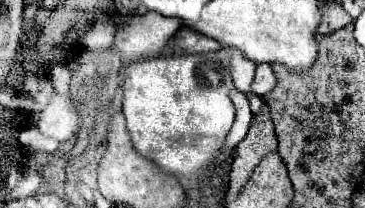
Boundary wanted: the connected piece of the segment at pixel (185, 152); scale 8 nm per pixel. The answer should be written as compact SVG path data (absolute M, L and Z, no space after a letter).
M220 48L206 54L144 58L124 70L122 104L128 134L138 154L152 160L162 172L174 176L196 176L202 174L204 168L216 162L216 158L220 156L224 140L234 122L234 104L228 98L228 92L234 88L230 78L230 54L232 48Z

